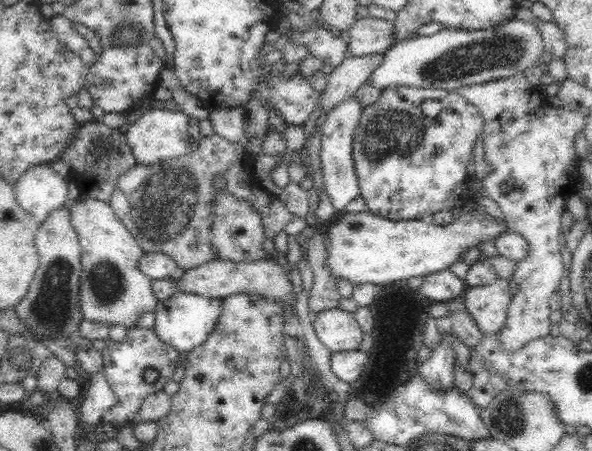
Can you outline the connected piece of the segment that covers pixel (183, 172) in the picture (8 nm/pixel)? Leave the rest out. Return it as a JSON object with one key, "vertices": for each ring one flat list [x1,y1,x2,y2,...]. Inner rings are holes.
{"vertices":[[217,133,202,136,199,146,189,154,172,158,169,161,161,161,154,165,136,164,130,168,123,177,119,178,119,186,110,194,110,205,119,219,131,232,139,247,145,253,163,253,173,258,179,270,190,269,213,260,211,249,211,202,217,194,214,188,217,182,225,184,225,191,234,194,237,198,246,198,252,202,254,208,262,216,262,225,267,239,273,239,283,231,294,216,282,205,278,205,277,199,269,197,262,191,260,182,253,170,253,157,246,148,238,142,230,142]]}

